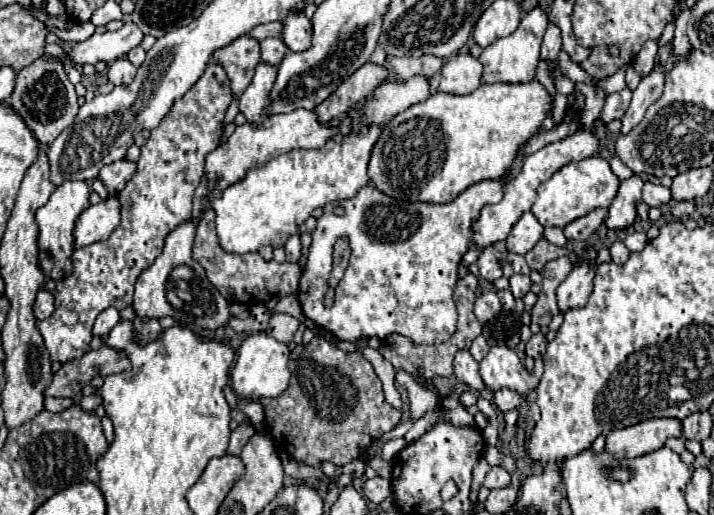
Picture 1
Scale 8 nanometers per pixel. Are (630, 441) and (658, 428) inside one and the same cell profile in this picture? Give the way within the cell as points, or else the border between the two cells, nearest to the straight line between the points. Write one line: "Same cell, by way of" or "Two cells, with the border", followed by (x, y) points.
Same cell, by way of (646, 440)

